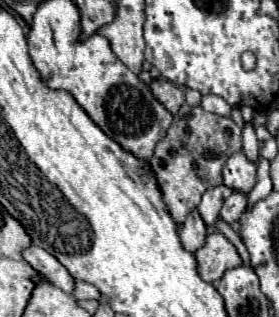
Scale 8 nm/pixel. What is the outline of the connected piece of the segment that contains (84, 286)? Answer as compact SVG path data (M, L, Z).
M75 281L75 289L73 289L73 297L83 301L83 299L99 299L101 293L97 293L97 289L85 281Z

